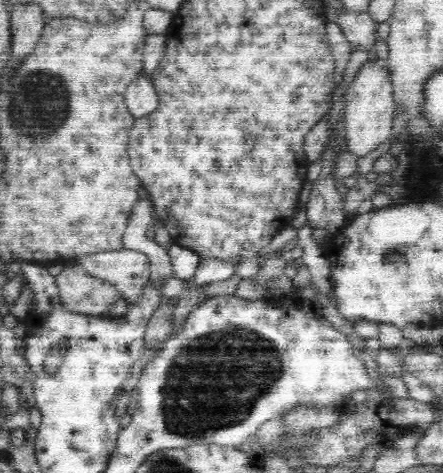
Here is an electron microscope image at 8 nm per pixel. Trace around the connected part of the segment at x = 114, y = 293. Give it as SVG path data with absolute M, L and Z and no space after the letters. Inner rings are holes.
M77 265L66 266L55 276L55 283L58 289L57 298L62 303L62 309L68 310L70 313L84 312L86 315L102 315L112 308L115 300L122 298L122 294L114 284L93 278Z

